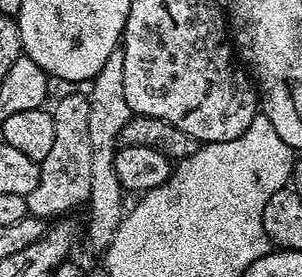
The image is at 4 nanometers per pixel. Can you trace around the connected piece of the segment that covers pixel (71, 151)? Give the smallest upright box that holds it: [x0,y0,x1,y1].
[25,94,91,220]

